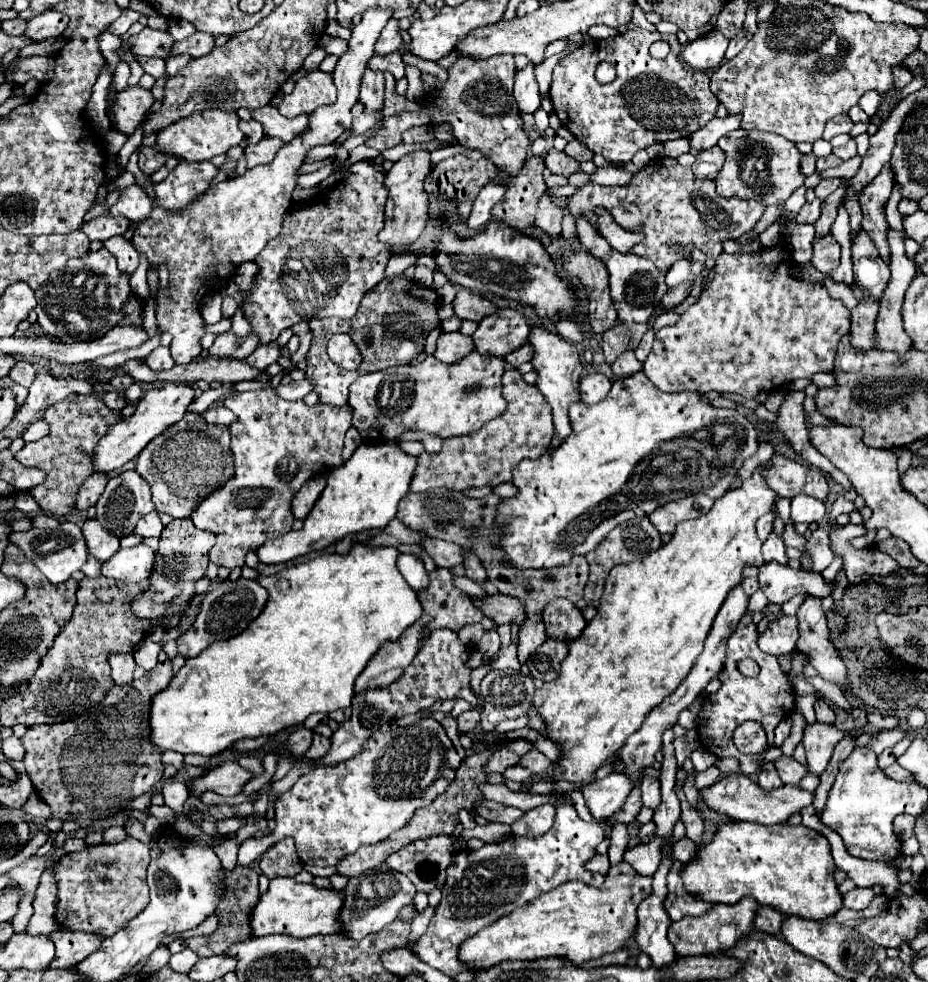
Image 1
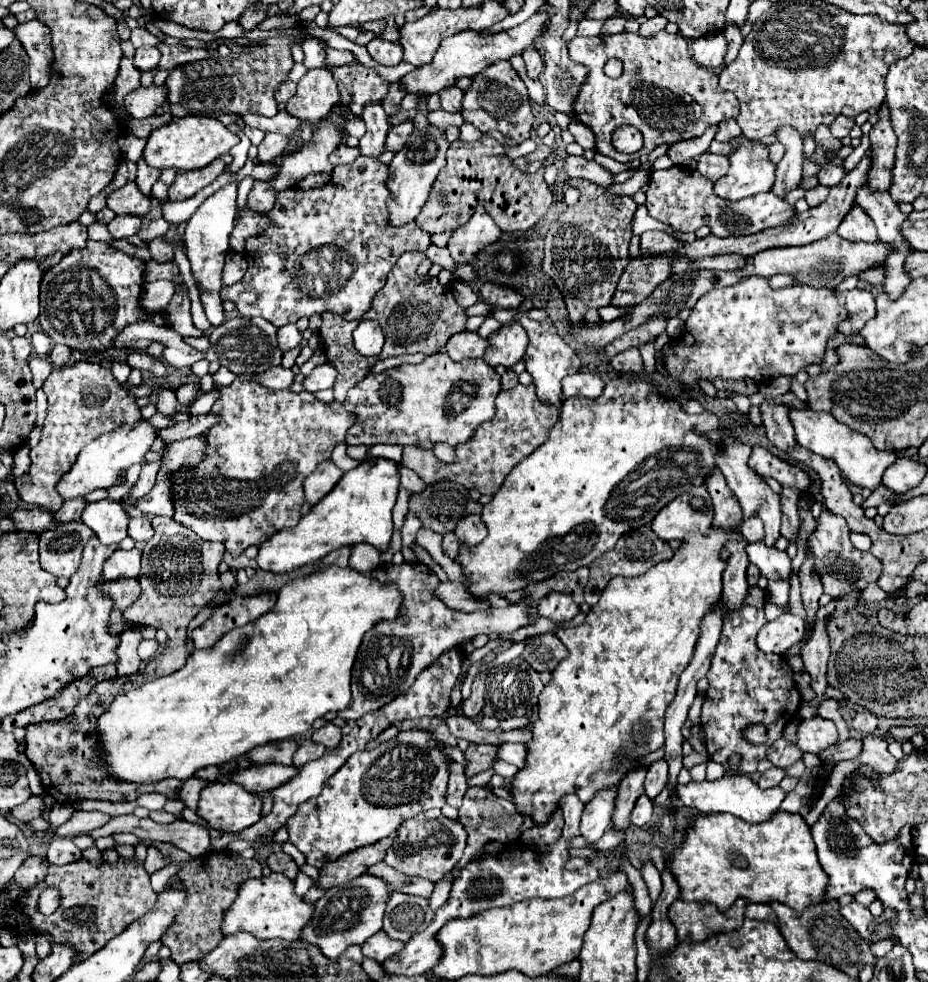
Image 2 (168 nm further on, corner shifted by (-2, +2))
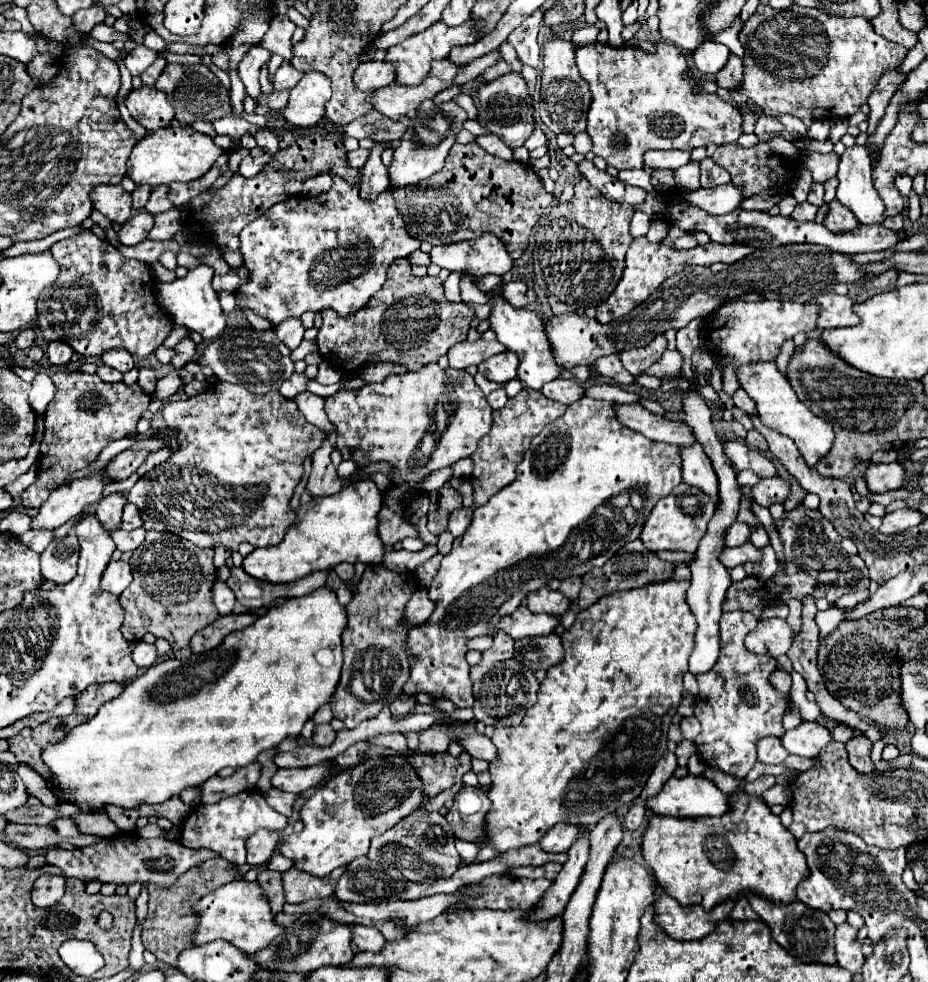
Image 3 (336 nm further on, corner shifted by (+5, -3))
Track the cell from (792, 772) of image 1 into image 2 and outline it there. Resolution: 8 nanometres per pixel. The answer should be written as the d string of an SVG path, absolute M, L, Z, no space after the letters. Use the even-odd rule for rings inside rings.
M783 737L777 739L777 741L769 747L769 751L767 751L767 759L769 759L775 767L781 767L781 769L787 769L787 767L791 767L793 763L797 763L797 761L801 759L801 755L803 755L803 753L797 749L797 745L785 741Z

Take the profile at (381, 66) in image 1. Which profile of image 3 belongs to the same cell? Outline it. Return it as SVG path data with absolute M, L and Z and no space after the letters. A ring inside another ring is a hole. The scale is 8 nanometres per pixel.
M284 60L282 66L277 70L274 77L274 90L291 90L302 78L299 73L287 60Z

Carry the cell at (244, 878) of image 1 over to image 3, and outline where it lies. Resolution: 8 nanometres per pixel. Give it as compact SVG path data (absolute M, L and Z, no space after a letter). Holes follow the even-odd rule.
M214 858L214 860L206 860L202 866L188 870L184 876L178 878L178 882L170 888L158 888L154 884L148 886L148 916L142 924L142 944L146 950L150 950L158 960L174 966L178 954L184 948L194 946L192 944L192 936L198 924L198 916L194 914L194 904L206 894L216 890L218 886L232 882L236 878L238 870L222 858Z

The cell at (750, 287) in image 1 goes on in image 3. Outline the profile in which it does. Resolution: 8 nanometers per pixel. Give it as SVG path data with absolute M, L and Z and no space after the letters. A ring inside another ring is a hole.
M760 300L760 302L726 302L716 314L708 318L708 344L722 356L736 356L736 368L760 360L776 360L780 346L796 332L808 332L816 328L818 306L800 302Z

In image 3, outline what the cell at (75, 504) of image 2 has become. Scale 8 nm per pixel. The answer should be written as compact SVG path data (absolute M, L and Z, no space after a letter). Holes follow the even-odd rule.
M30 530L30 532L24 532L22 536L18 536L18 540L20 540L24 546L28 546L30 550L42 554L44 548L50 544L52 534L54 534L54 532L50 532L50 530Z

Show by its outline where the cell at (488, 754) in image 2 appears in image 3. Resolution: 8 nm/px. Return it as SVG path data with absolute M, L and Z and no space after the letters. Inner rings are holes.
M440 752L434 756L410 754L406 756L406 760L418 772L426 798L434 798L442 790L460 784L462 774L470 770L470 756L466 752L462 752L458 758L450 756L448 752Z

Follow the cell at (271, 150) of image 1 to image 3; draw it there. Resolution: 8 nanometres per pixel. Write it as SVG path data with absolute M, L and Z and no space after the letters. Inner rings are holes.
M260 128L258 132L256 132L256 142L258 142L258 146L264 150L264 152L270 152L270 154L276 154L280 148L278 148L278 138L276 138L276 134L272 132L272 130L268 130L268 128Z

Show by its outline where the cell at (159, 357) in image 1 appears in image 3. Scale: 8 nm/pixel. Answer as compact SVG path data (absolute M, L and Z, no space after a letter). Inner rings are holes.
M114 348L114 350L110 350L110 352L104 352L102 356L102 362L106 364L106 366L110 366L110 368L116 368L118 372L128 372L130 368L134 368L134 360L132 360L132 356L130 356L130 352L126 352L126 350L122 350L122 348Z

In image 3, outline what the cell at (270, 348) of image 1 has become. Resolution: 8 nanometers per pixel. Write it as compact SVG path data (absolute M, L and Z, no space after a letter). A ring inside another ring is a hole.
M290 318L290 320L282 322L282 324L278 324L278 328L274 328L276 336L278 336L290 350L294 350L294 348L302 342L304 330L306 330L306 328L302 326L300 318Z

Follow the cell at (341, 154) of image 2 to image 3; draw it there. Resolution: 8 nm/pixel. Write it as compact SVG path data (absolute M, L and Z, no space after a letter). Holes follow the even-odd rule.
M358 148L356 152L348 152L348 162L352 168L362 168L362 164L366 164L368 160L368 150Z

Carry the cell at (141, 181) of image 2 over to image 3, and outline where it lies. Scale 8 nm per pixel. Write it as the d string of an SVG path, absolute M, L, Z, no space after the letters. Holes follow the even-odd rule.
M138 186L138 188L132 192L132 208L134 208L134 212L144 210L148 198L150 198L150 188L146 188L146 186Z

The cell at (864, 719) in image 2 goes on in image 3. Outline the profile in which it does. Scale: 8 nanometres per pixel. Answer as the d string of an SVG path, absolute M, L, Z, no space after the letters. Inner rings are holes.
M836 724L834 728L830 728L830 734L832 734L832 738L834 738L836 742L846 742L846 740L850 740L850 738L854 736L852 728L846 726L846 724Z

